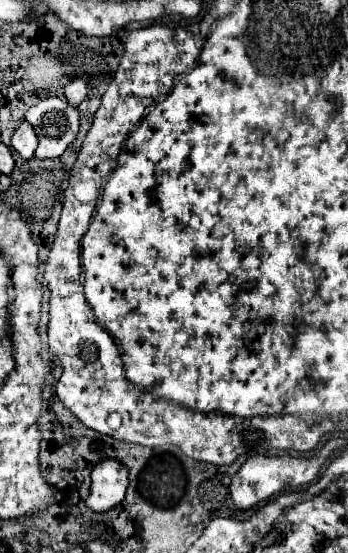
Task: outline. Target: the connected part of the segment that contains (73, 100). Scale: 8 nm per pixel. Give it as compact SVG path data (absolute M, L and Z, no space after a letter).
M68 83L64 87L64 95L72 107L78 107L86 99L86 85L84 83Z

